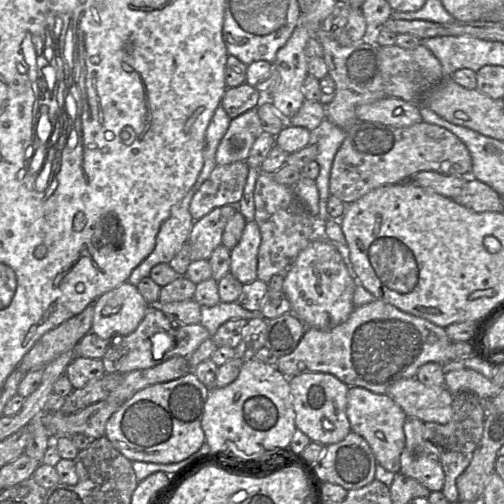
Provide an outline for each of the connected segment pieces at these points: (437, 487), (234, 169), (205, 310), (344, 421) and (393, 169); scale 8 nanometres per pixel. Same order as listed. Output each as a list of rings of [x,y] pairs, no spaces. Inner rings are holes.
[[[407,416],[404,422],[405,447],[400,456],[400,473],[411,477],[429,491],[442,491],[445,475],[437,449],[424,439],[424,422]]]
[[[247,161],[217,165],[190,202],[189,212],[193,220],[199,220],[217,207],[237,206],[243,196],[249,169]]]
[[[220,301],[217,305],[207,307],[201,306],[201,320],[203,325],[213,336],[218,328],[231,319],[246,319],[263,317],[260,311],[249,311],[244,309],[238,302]]]
[[[311,372],[289,378],[293,397],[296,428],[312,442],[324,446],[342,441],[352,430],[347,417],[347,392],[349,386],[328,373]]]
[[[355,121],[344,129],[345,138],[335,154],[329,179],[330,195],[351,204],[373,189],[407,181],[421,171],[433,171],[449,176],[470,177],[472,159],[467,146],[452,132],[424,121],[407,127],[380,122]]]

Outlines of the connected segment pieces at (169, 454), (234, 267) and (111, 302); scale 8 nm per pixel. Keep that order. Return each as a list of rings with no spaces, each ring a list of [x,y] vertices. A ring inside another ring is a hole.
[[[193,371],[169,382],[147,386],[110,416],[105,437],[131,461],[172,464],[185,460],[205,442],[201,419],[209,391]]]
[[[255,220],[245,225],[239,243],[230,250],[230,273],[242,284],[249,284],[257,279],[258,252],[261,233]]]
[[[124,282],[118,287],[104,293],[93,303],[93,320],[91,333],[109,341],[113,336],[132,333],[140,324],[150,305],[138,291],[138,288]]]

